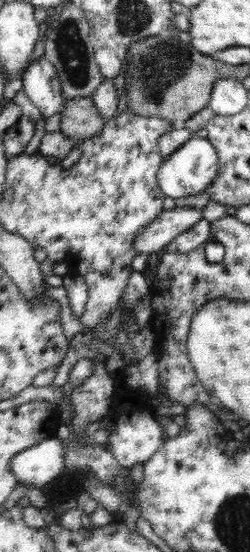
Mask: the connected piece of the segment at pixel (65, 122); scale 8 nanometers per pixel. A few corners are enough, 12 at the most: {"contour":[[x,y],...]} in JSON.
{"contour":[[70,97],[59,109],[69,141],[97,136],[105,123],[88,97]]}

